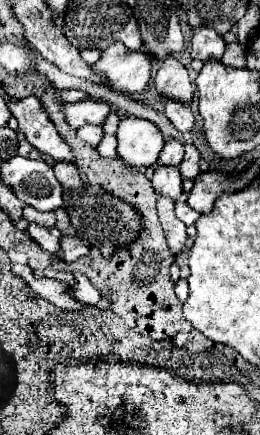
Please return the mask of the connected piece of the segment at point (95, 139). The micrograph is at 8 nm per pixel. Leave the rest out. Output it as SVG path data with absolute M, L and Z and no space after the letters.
M84 126L84 128L78 128L76 134L78 134L84 142L88 142L90 146L98 146L100 138L104 136L104 132L102 132L100 126Z

